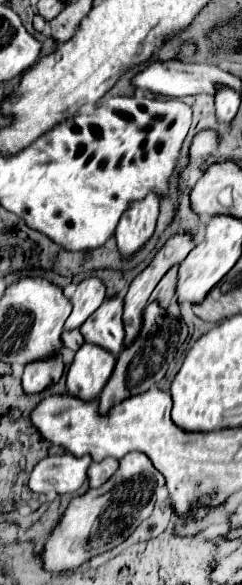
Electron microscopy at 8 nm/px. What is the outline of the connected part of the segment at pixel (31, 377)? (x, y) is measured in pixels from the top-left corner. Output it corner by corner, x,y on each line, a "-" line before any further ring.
54,353
46,359
38,359
32,361
24,367
22,373
22,387
24,391
30,393
38,393
42,389
46,389
48,385
58,383
58,379
62,377
64,371
64,363
62,363
62,353

